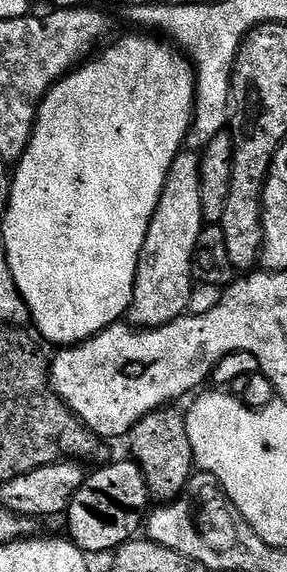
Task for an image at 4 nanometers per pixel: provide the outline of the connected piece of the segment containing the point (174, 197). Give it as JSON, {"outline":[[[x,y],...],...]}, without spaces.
{"outline":[[[182,152],[171,164],[155,216],[149,225],[145,243],[135,272],[133,299],[127,318],[134,327],[156,328],[166,326],[182,317],[189,309],[189,298],[195,294],[193,253],[203,229],[199,180],[201,160],[196,153]]]}

